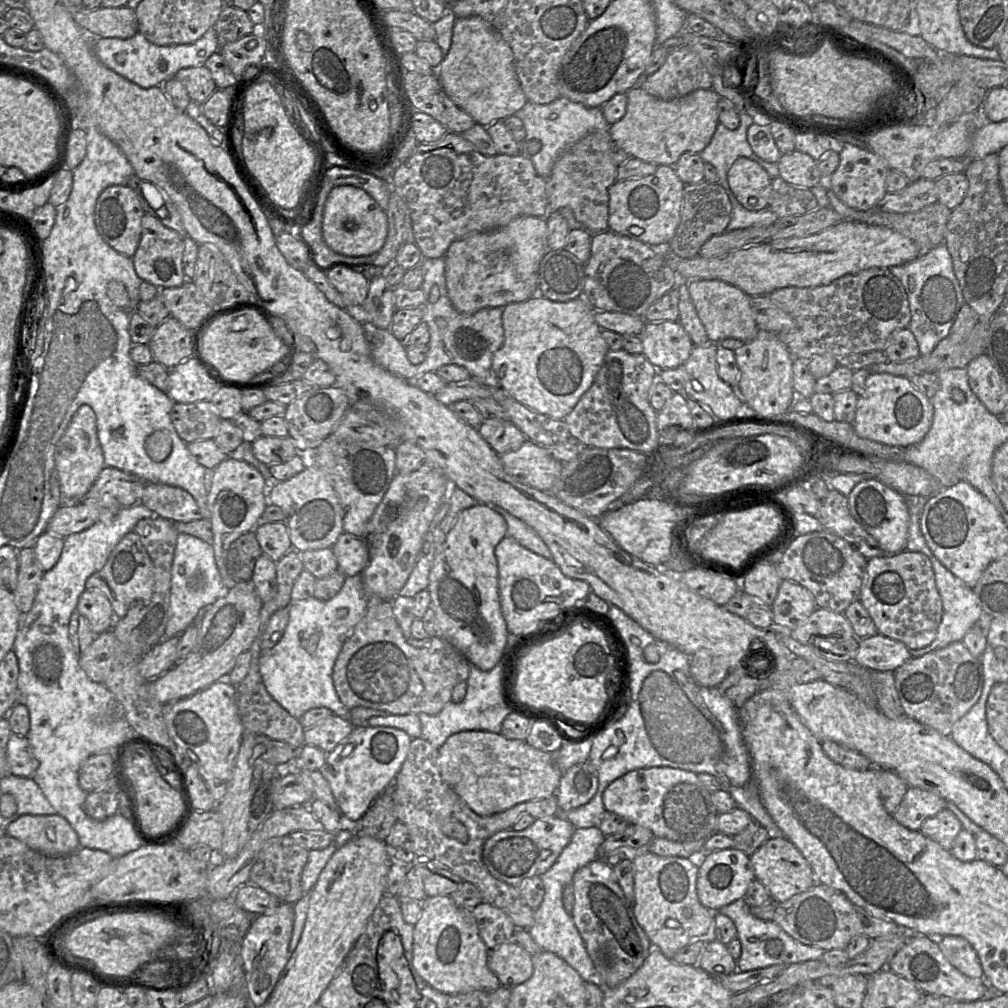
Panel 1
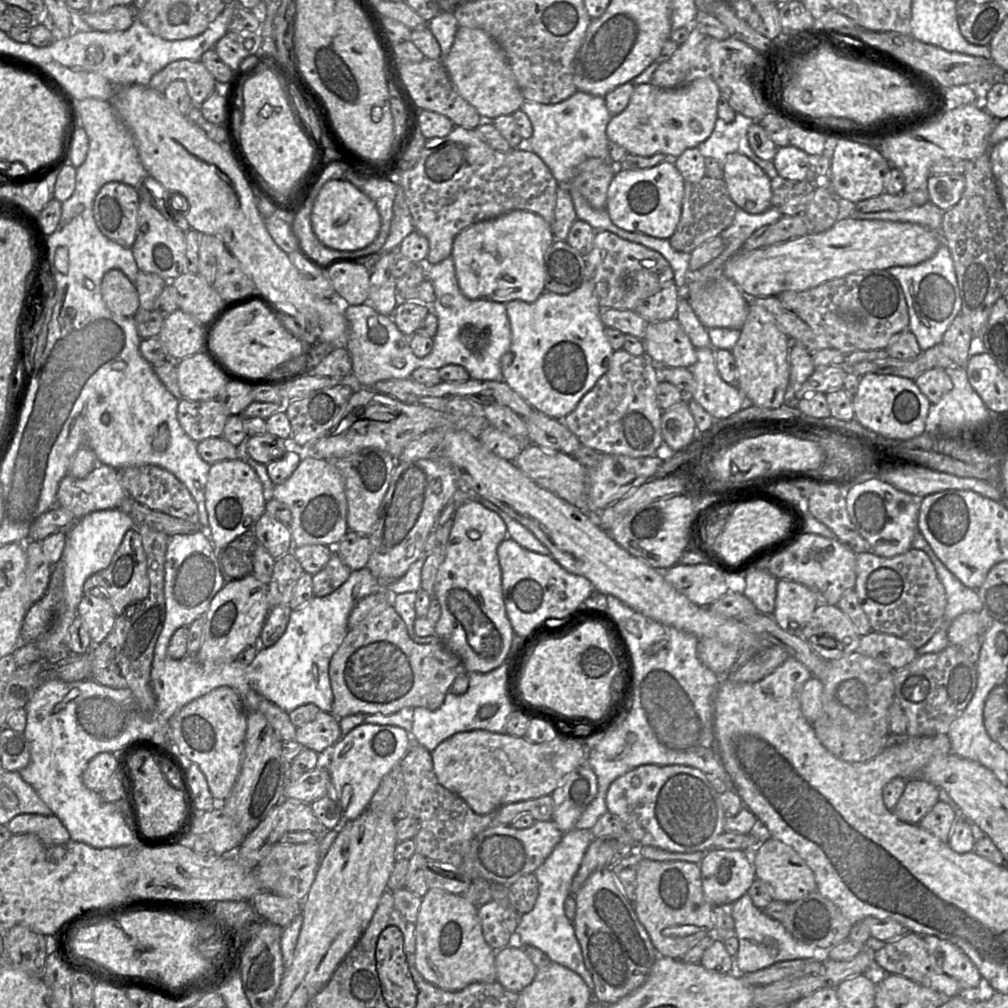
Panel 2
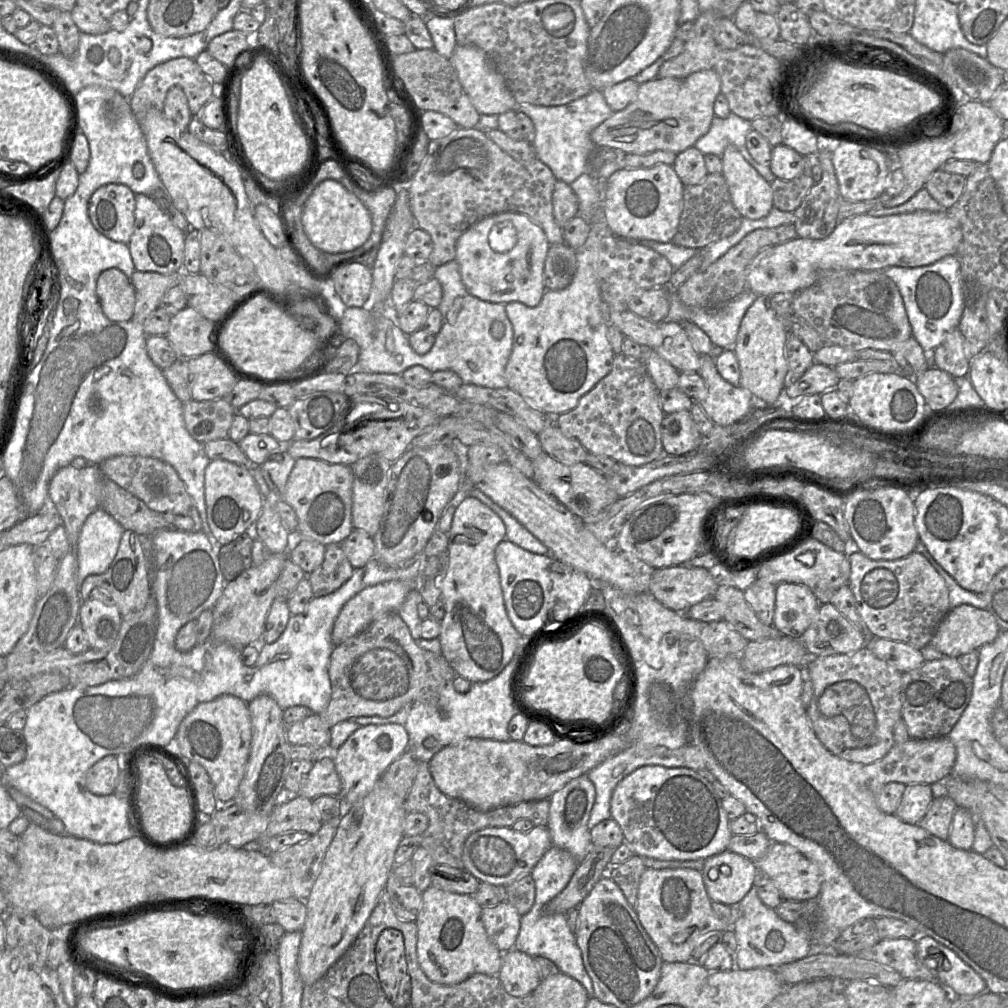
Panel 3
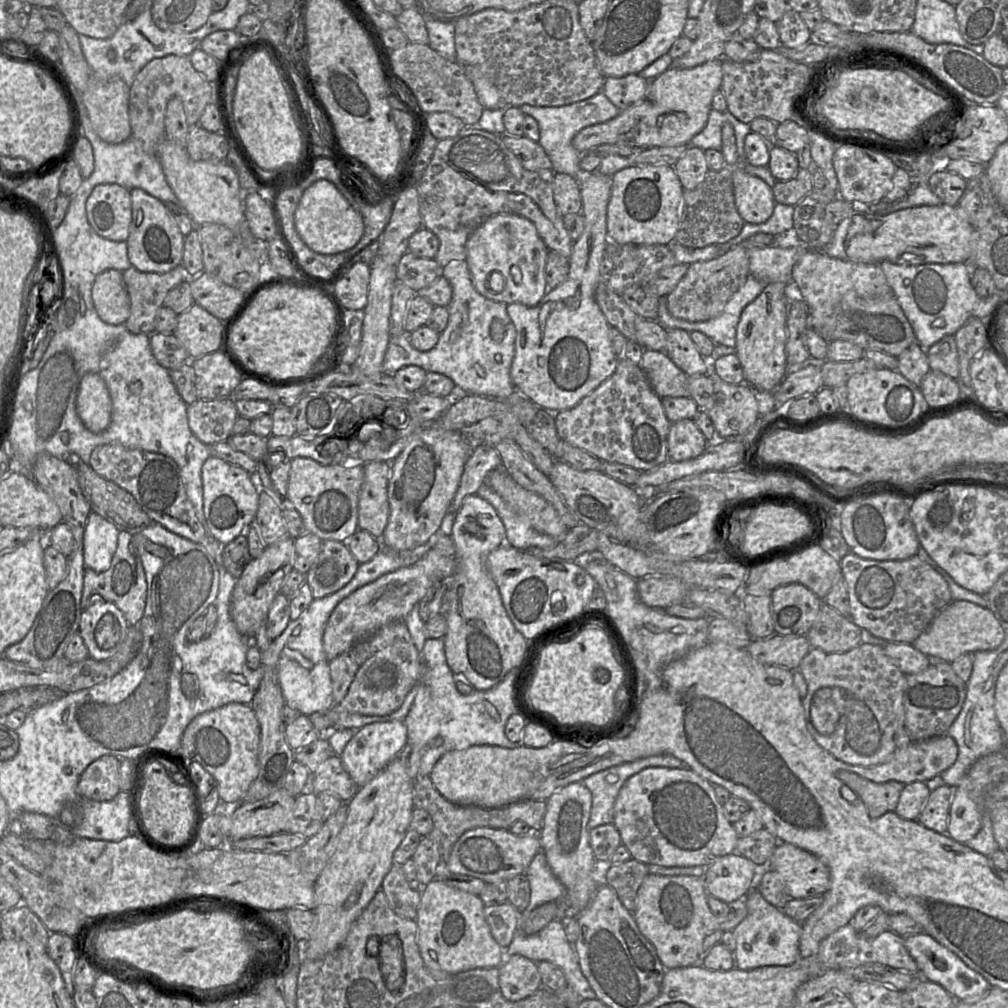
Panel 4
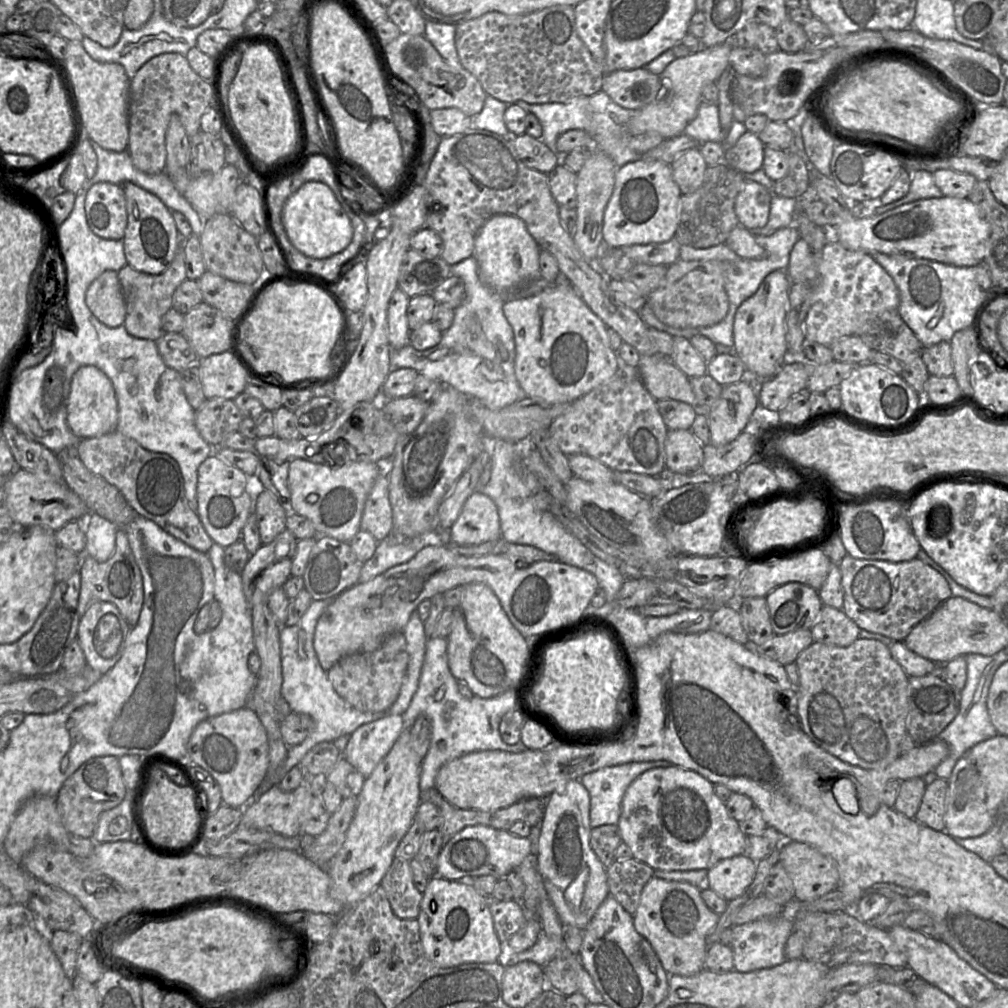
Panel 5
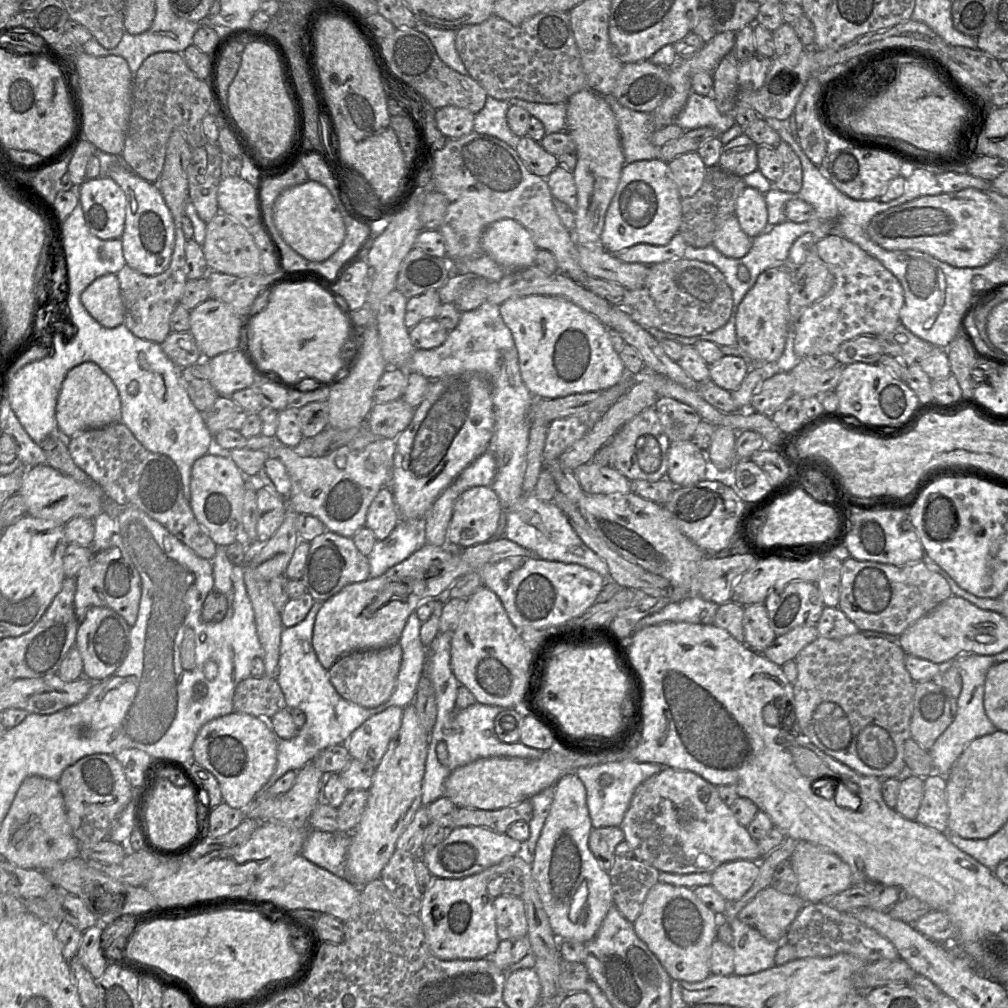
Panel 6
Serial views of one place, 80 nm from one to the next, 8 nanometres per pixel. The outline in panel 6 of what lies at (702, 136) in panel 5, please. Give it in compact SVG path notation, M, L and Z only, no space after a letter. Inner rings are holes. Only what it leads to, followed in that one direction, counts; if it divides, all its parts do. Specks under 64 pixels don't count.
M692 91L684 108L673 122L684 130L712 127L719 135L735 124L733 114L722 113L713 96L703 96Z

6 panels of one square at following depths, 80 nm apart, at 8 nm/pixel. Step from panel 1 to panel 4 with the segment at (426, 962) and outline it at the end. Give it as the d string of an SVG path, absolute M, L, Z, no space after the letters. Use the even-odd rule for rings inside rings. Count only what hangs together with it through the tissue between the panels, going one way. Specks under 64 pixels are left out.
M437 879L427 884L416 917L417 944L426 967L435 978L502 964L502 953L507 948L502 948L493 938L484 908L478 895L450 887Z

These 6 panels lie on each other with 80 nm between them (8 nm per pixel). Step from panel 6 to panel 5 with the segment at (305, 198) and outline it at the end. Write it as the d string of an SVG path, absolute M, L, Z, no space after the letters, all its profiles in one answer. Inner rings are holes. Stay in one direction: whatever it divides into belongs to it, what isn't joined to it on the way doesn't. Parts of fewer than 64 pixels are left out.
M307 181L285 202L281 220L290 243L311 258L328 258L343 251L351 242L351 220L332 189L320 181Z

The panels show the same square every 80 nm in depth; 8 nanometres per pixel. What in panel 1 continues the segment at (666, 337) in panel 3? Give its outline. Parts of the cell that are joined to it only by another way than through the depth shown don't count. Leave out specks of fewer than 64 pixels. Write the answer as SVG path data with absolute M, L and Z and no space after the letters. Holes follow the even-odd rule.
M679 321L646 322L639 336L643 355L658 370L682 366L694 347Z

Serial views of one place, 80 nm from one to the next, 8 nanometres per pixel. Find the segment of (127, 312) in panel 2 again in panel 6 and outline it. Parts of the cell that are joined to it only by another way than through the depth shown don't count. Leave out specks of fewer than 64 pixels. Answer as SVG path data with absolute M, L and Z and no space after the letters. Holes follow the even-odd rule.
M106 274L94 280L81 294L81 302L105 328L115 328L125 322L125 306L117 274Z

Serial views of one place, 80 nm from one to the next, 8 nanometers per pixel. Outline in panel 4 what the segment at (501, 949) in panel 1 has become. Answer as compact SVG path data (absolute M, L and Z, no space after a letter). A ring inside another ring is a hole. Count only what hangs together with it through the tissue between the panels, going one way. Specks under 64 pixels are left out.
M510 955L498 968L500 989L508 1001L520 1001L542 986L537 963L522 955Z

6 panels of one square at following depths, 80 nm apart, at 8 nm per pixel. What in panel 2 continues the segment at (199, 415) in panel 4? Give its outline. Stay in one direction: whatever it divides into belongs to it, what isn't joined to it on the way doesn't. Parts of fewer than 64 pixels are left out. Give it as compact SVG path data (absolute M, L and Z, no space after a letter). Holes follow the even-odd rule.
M218 399L179 400L178 420L183 430L196 442L207 438L223 437L224 427L231 414Z

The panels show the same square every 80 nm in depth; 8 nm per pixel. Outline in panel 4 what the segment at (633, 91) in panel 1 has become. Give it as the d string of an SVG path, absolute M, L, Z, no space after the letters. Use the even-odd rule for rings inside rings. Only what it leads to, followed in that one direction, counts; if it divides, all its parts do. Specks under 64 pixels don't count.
M711 60L692 68L670 67L649 82L645 97L638 103L622 110L620 114L601 124L587 126L572 140L579 152L585 152L599 145L627 145L634 148L651 148L690 145L691 139L706 125L712 110L712 99L722 84L722 60Z

